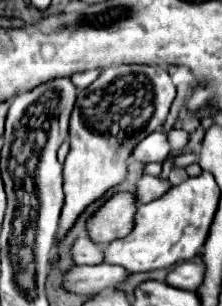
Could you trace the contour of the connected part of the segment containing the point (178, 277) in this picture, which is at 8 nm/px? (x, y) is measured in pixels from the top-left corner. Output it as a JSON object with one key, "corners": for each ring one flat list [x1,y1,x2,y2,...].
{"corners":[[181,262,171,270,167,276,167,284,181,288,181,290,197,290,197,284,201,284,201,276,205,276,205,266,201,262]]}

